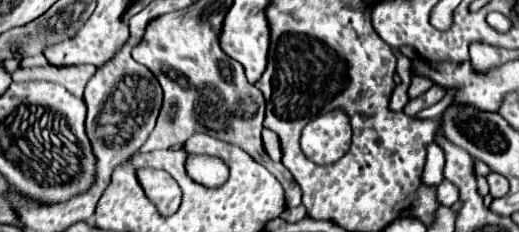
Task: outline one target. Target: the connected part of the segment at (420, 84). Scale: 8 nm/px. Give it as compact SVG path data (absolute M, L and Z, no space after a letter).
M413 76L413 78L411 78L411 84L409 84L407 94L409 94L409 98L419 96L419 94L423 94L423 92L425 92L429 86L431 86L431 82L429 82L429 80L419 78L419 76Z

